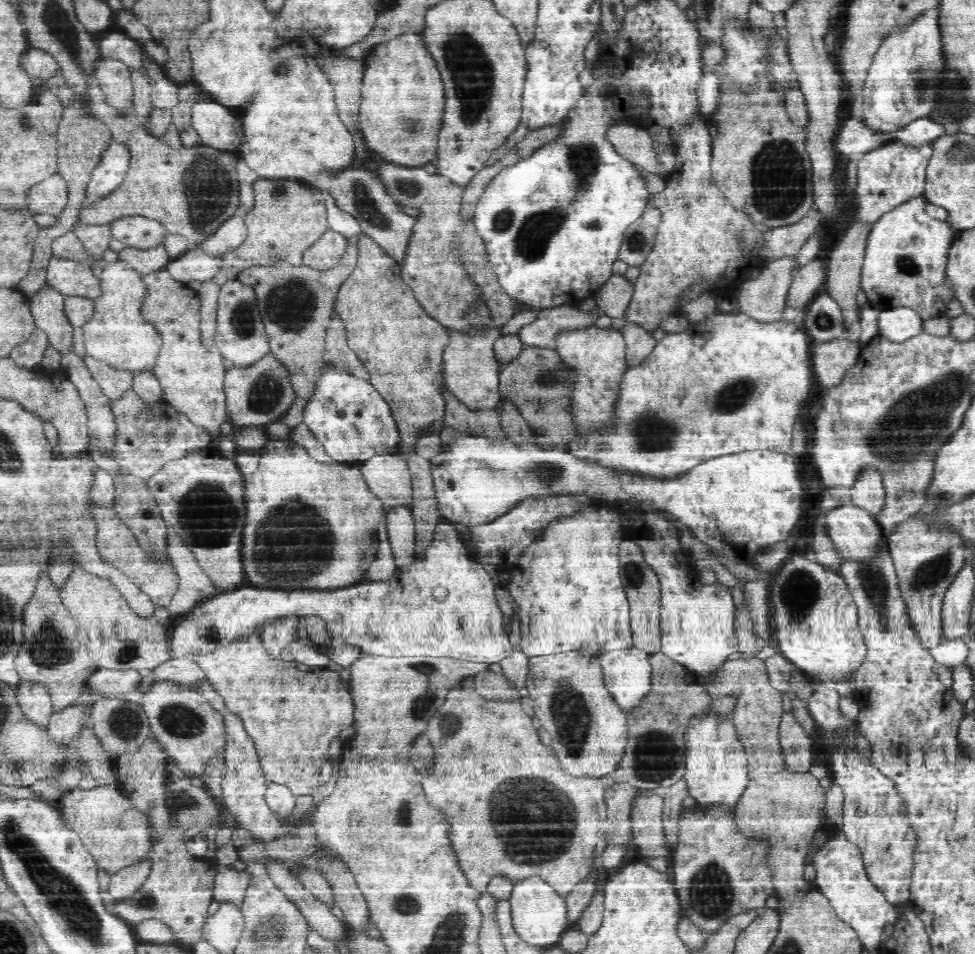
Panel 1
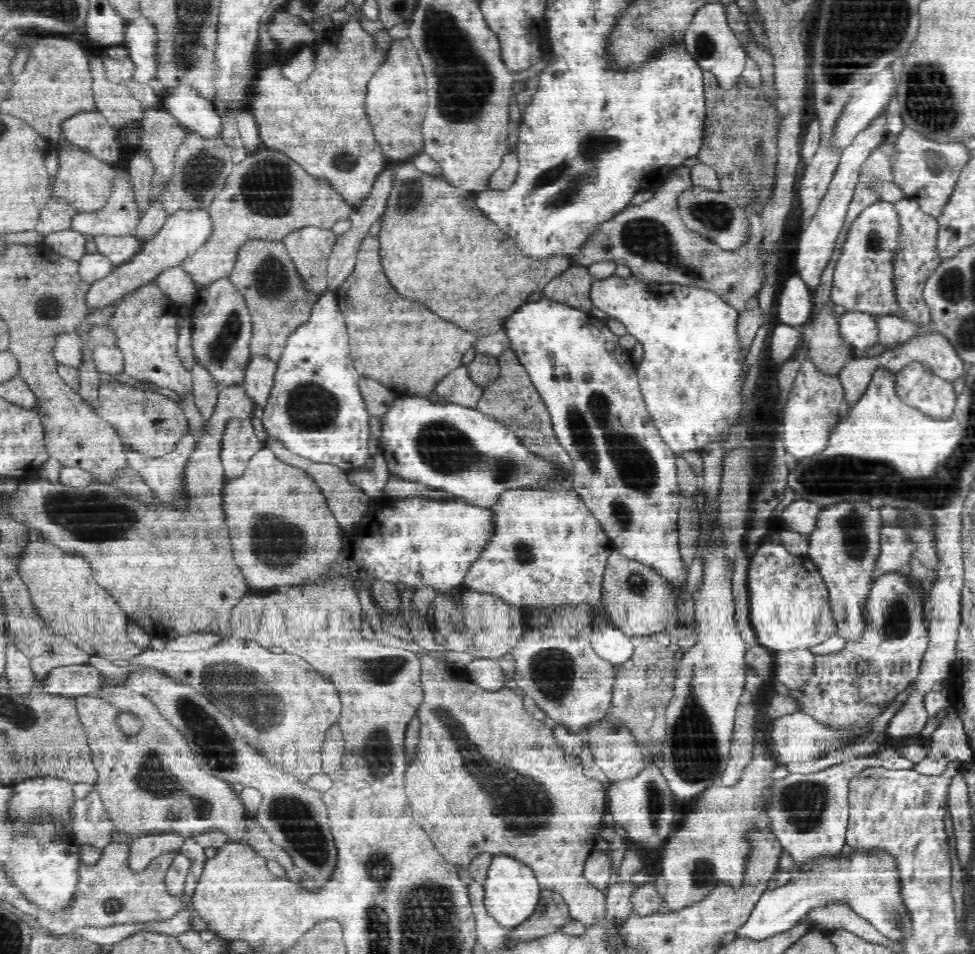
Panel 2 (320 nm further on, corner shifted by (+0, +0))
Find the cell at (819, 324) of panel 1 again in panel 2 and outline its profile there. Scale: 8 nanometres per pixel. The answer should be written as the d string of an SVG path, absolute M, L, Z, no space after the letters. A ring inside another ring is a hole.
M799 274L789 278L777 299L778 320L795 327L807 325L814 318L814 292Z

